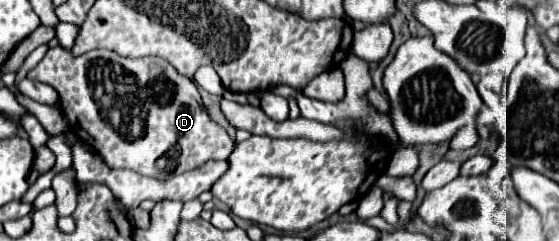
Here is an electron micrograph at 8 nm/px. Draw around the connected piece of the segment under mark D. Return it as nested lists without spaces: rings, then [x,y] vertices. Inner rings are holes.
[[[55,46],[27,78],[57,88],[61,110],[77,132],[87,132],[89,144],[109,168],[131,168],[143,176],[169,180],[207,160],[225,160],[235,146],[235,140],[205,112],[197,86],[157,56],[123,58],[111,50],[71,56],[69,50]],[[139,122],[147,128],[135,128]]]

